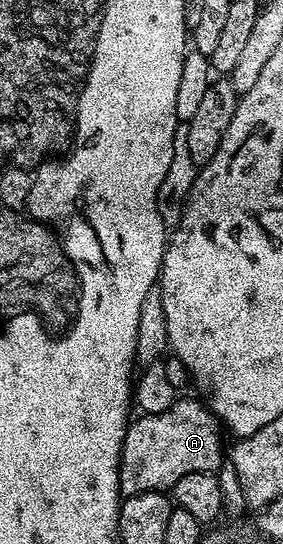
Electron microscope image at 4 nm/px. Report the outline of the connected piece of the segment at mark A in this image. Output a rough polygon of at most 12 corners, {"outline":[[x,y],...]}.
{"outline":[[178,399],[125,428],[122,498],[217,473],[223,426]]}

